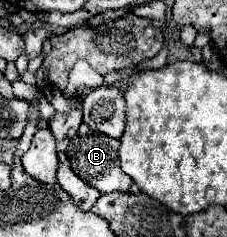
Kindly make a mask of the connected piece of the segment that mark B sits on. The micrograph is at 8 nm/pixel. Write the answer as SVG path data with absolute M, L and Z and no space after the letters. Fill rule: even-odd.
M81 123L77 135L67 145L67 157L71 161L71 169L91 187L95 187L99 193L111 193L111 191L129 191L133 185L133 179L125 175L119 167L119 141L111 139L103 133L91 131L85 123Z

